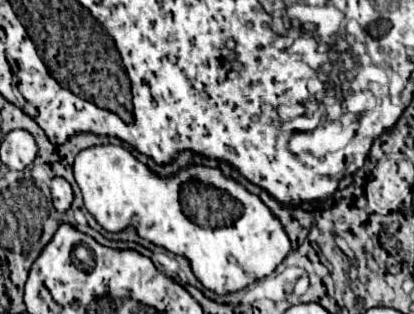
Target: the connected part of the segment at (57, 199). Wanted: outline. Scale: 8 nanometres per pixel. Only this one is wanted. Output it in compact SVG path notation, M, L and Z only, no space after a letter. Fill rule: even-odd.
M55 177L51 181L51 197L53 197L53 207L57 209L57 213L65 213L71 207L71 201L73 201L71 185L65 179Z

